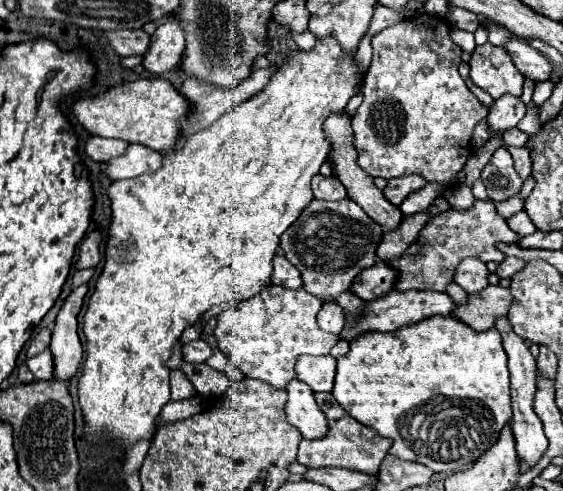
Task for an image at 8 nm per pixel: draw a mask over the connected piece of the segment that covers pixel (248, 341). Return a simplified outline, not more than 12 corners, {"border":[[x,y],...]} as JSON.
{"border":[[266,286],[218,316],[214,338],[246,378],[284,388],[302,354],[340,340],[322,302]]}

